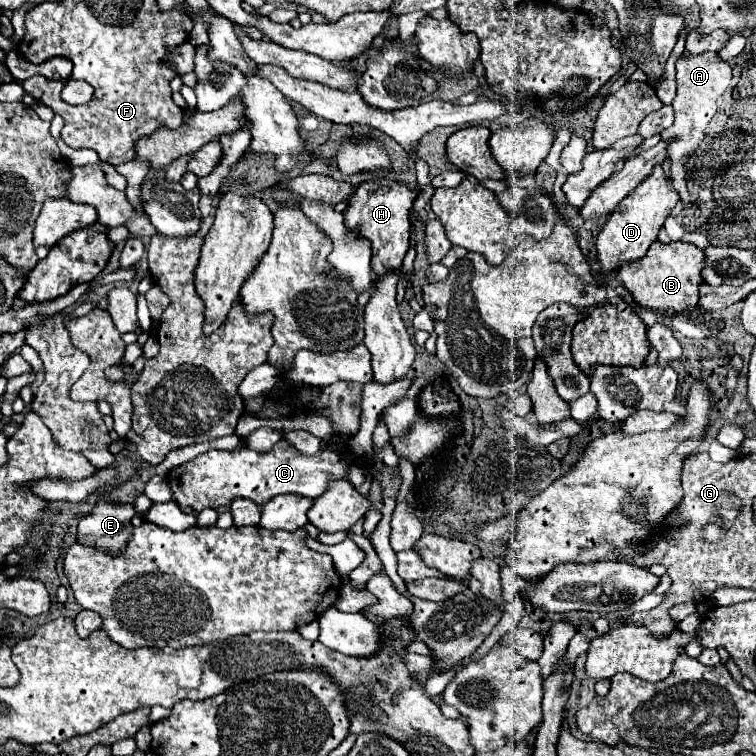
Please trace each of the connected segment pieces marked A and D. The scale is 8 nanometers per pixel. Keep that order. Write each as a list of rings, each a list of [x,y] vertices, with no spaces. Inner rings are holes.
[[[716,52],[698,54],[698,56],[680,56],[676,60],[676,98],[672,102],[674,108],[674,124],[662,132],[662,140],[670,140],[668,144],[668,158],[672,162],[672,184],[680,192],[680,200],[684,206],[690,202],[688,186],[686,186],[686,162],[694,154],[694,150],[700,146],[700,142],[706,138],[706,126],[712,120],[712,116],[718,112],[718,98],[726,92],[732,78],[732,68],[728,62],[724,62]]]
[[[656,166],[652,174],[644,182],[640,182],[640,186],[636,186],[636,190],[632,190],[632,194],[628,194],[628,198],[624,198],[624,202],[616,206],[616,210],[612,210],[612,214],[606,220],[606,226],[598,234],[596,248],[602,270],[604,272],[616,270],[622,262],[632,262],[642,258],[648,246],[656,240],[660,226],[670,216],[676,202],[678,194],[670,186],[670,176],[664,172],[662,166]]]

